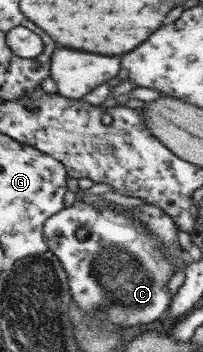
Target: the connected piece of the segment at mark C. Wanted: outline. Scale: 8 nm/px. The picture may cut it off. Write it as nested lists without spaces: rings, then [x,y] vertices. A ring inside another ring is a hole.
[[[76,201],[75,204],[73,204],[73,206],[71,206],[70,208],[65,208],[64,210],[61,210],[59,213],[55,213],[52,214],[51,217],[48,218],[48,221],[46,221],[44,223],[44,239],[47,240],[47,245],[48,245],[48,251],[52,252],[54,255],[56,255],[56,257],[59,259],[61,266],[64,267],[65,273],[67,274],[68,277],[68,289],[71,291],[71,296],[72,296],[72,302],[75,302],[75,304],[77,304],[77,310],[81,310],[84,312],[84,317],[85,317],[85,312],[87,312],[87,318],[89,317],[93,317],[93,310],[97,311],[97,310],[101,310],[103,311],[108,318],[106,318],[106,321],[109,321],[112,325],[117,325],[118,327],[121,328],[132,328],[132,327],[138,327],[140,329],[145,329],[146,327],[153,327],[155,325],[160,325],[161,321],[163,321],[163,313],[165,312],[165,310],[168,309],[169,304],[170,304],[170,300],[171,300],[171,296],[168,293],[167,290],[167,281],[169,280],[169,278],[172,276],[173,274],[173,268],[174,266],[172,266],[172,264],[170,263],[170,260],[168,260],[168,258],[166,258],[166,256],[164,256],[164,252],[172,245],[175,244],[175,242],[177,242],[177,232],[178,232],[178,228],[175,225],[175,223],[173,223],[172,218],[168,215],[165,214],[165,211],[161,211],[159,208],[156,208],[155,206],[149,205],[149,204],[143,204],[139,207],[135,207],[133,209],[129,209],[128,212],[116,212],[116,211],[111,211],[111,209],[93,209],[93,207],[91,207],[91,205],[87,204],[87,203],[83,203],[82,201]],[[78,228],[84,228],[87,231],[87,236],[85,237],[84,240],[77,240],[77,238],[75,238],[75,231]]]

